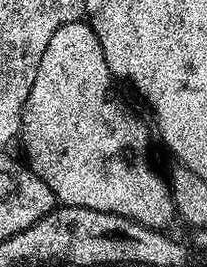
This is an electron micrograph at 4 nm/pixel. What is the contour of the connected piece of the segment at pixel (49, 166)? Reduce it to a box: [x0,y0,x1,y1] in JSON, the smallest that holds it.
[20,20,175,230]

